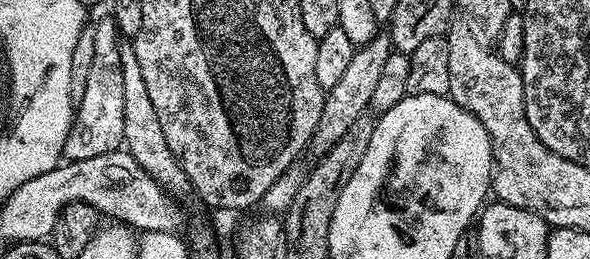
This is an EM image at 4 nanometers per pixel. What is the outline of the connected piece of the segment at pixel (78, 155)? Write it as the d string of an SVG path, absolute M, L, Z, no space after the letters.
M114 25L98 27L96 54L83 86L83 99L78 99L77 113L71 123L71 131L63 149L63 158L80 162L93 156L107 154L124 145L125 132L125 89L122 80L121 35Z

